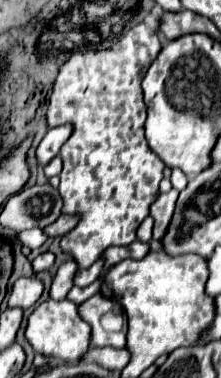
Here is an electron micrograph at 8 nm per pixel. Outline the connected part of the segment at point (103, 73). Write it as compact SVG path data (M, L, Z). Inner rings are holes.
M137 24L111 48L74 52L61 66L57 84L53 86L47 124L61 126L71 122L75 128L61 148L63 172L59 194L63 198L63 214L77 214L81 218L79 226L61 238L61 248L71 252L79 268L91 266L109 246L125 246L137 240L135 232L143 218L149 216L149 206L155 202L155 196L159 196L159 182L163 180L165 164L155 156L155 152L151 152L145 140L145 102L141 90L141 80L159 50L159 34L145 24Z

